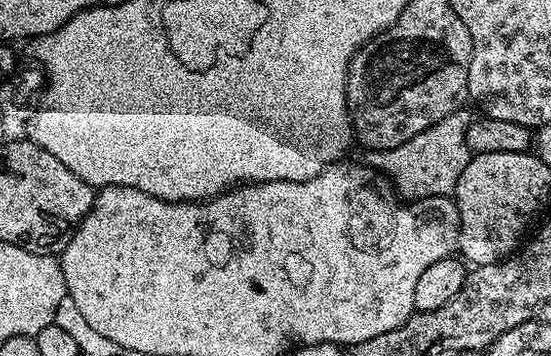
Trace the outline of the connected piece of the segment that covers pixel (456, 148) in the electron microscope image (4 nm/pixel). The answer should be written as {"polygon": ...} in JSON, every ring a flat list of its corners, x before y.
{"polygon":[[460,107,398,148,371,151,367,155,367,163,384,174,403,199,428,200,453,195,458,177,474,156,466,140,467,128,472,121,472,114,467,110,467,107]]}

